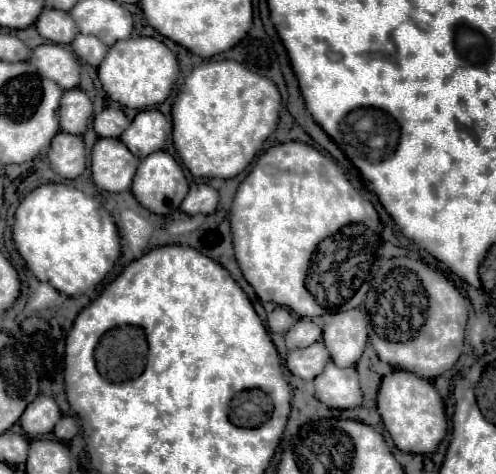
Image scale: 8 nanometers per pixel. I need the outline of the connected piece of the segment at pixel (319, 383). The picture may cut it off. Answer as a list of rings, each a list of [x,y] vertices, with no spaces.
[[[332,361],[314,379],[314,389],[316,397],[332,409],[356,409],[364,401],[356,369],[340,369]]]

